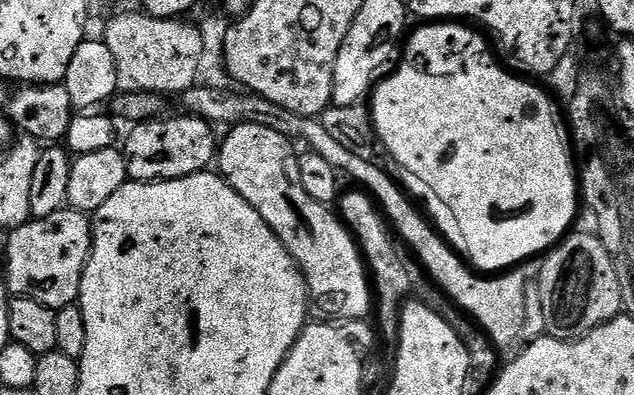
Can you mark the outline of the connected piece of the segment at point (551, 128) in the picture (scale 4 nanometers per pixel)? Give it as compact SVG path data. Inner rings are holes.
M428 22L420 31L412 30L405 46L402 48L402 62L392 70L385 79L375 85L369 99L371 120L375 122L375 134L378 142L415 178L420 179L441 202L447 206L463 237L462 250L467 250L466 258L472 268L483 273L503 273L516 265L526 264L534 255L542 256L551 250L572 230L571 222L575 219L575 206L581 203L581 183L577 178L577 159L573 154L573 143L569 138L568 128L562 123L561 111L551 111L547 107L547 99L543 99L542 86L531 82L523 87L523 77L507 79L503 71L495 71L495 63L487 59L487 51L483 51L483 42L475 38L469 31L453 27L437 27Z

